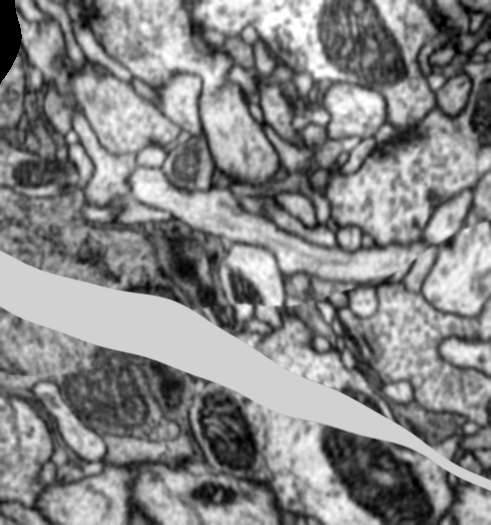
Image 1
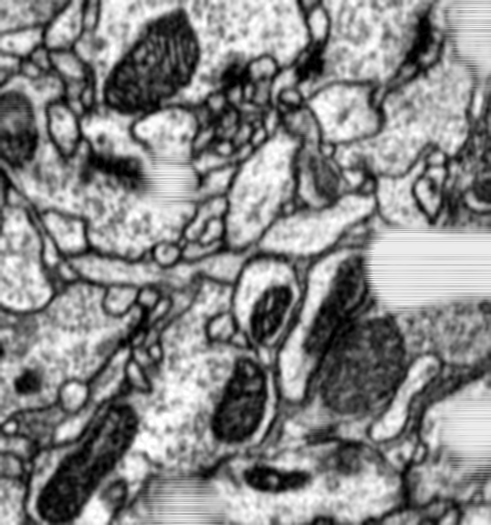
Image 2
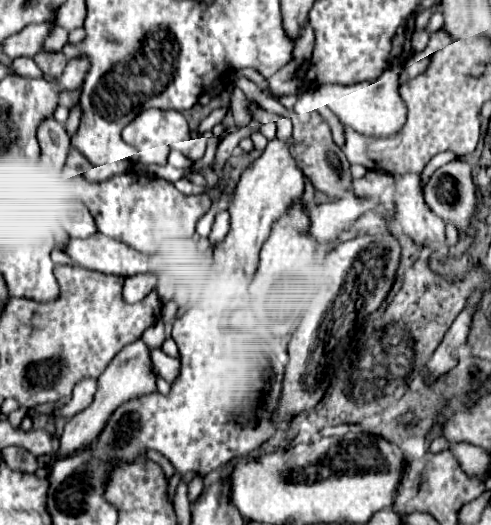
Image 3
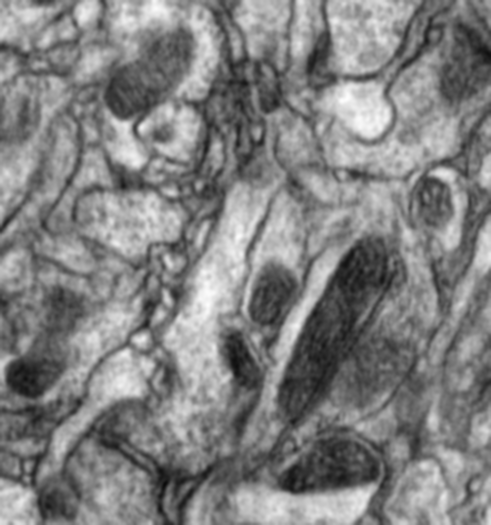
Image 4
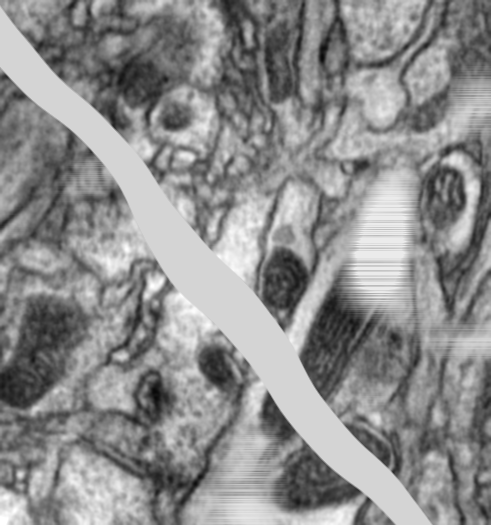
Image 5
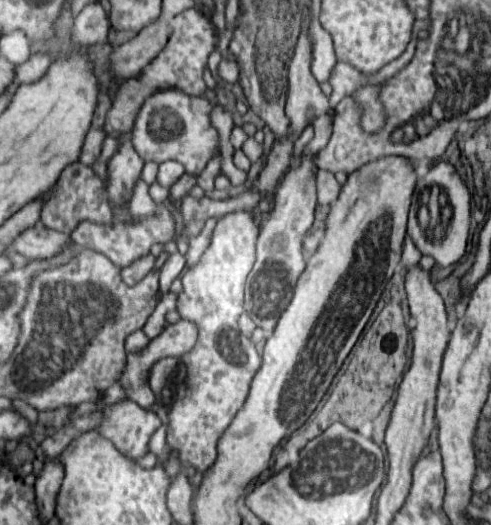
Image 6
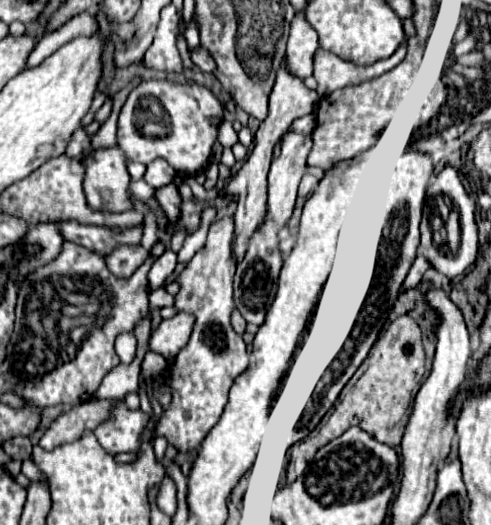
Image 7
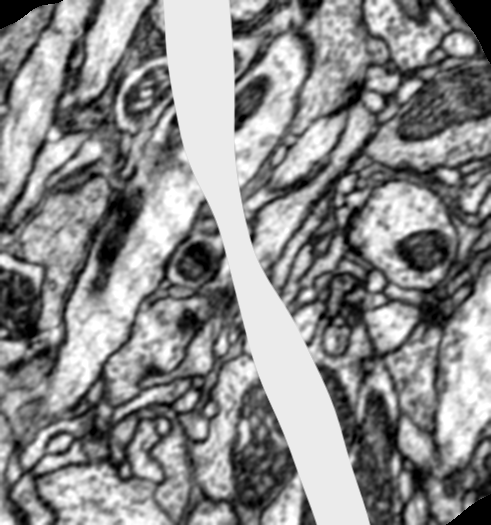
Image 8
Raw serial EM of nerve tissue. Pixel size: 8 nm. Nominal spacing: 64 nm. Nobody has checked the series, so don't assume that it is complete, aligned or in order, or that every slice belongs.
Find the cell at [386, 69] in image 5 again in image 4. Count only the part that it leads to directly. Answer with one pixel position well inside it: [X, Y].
[361, 105]

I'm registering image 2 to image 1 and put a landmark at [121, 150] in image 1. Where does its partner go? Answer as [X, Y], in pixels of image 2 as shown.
[391, 168]

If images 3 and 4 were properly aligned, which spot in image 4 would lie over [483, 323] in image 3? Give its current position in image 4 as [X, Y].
[469, 328]

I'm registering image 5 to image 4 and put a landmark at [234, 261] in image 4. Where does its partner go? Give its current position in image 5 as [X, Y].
[247, 249]

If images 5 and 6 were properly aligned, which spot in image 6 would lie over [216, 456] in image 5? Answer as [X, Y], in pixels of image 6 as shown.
[227, 445]

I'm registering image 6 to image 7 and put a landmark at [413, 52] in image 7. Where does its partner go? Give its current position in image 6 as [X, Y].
[422, 55]

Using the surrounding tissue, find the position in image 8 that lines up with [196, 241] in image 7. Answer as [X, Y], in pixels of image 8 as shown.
[305, 282]

